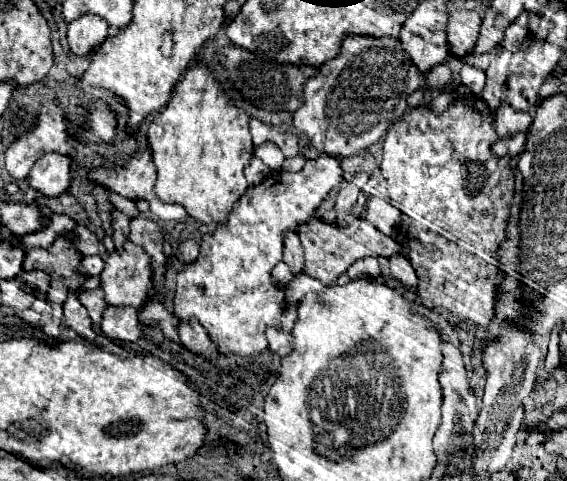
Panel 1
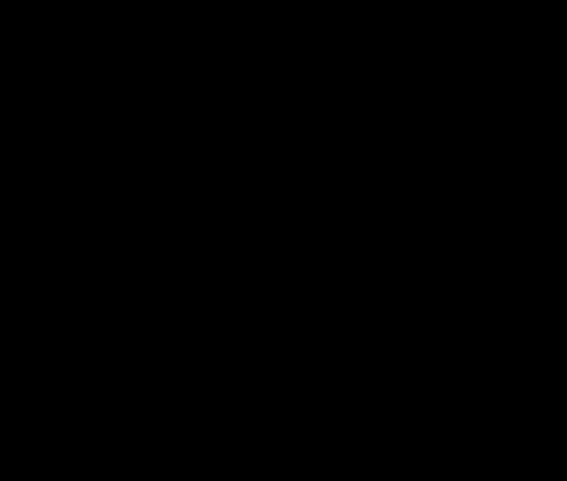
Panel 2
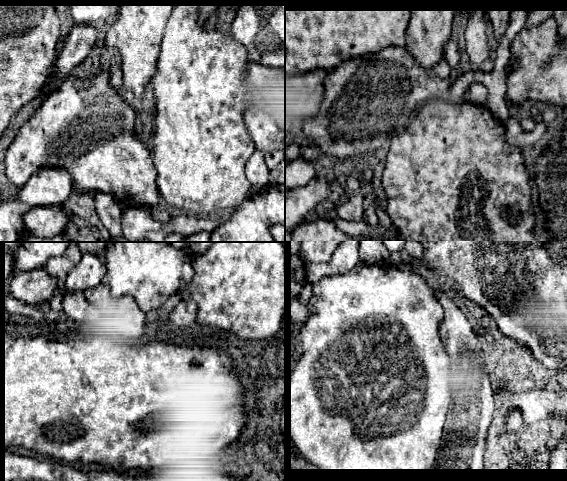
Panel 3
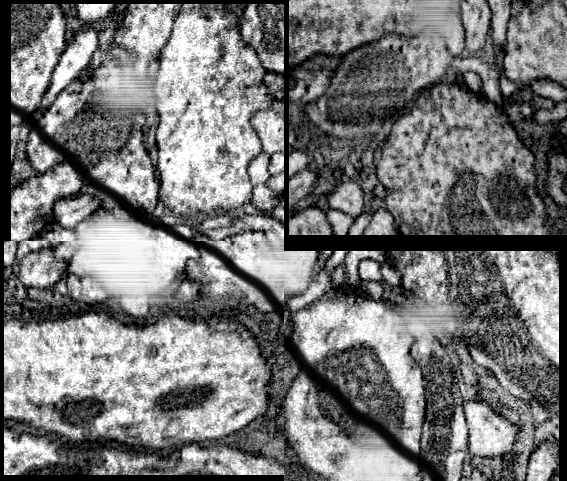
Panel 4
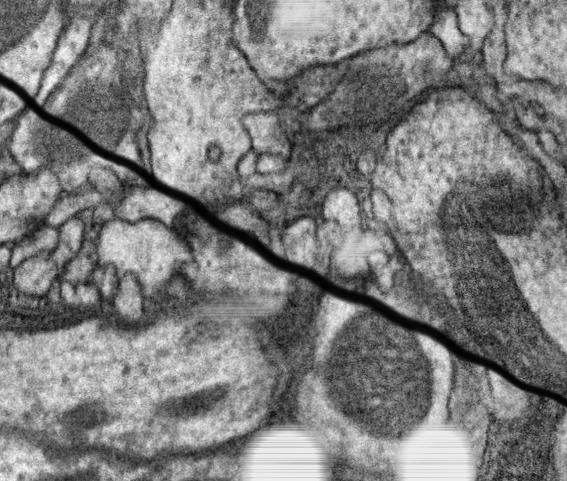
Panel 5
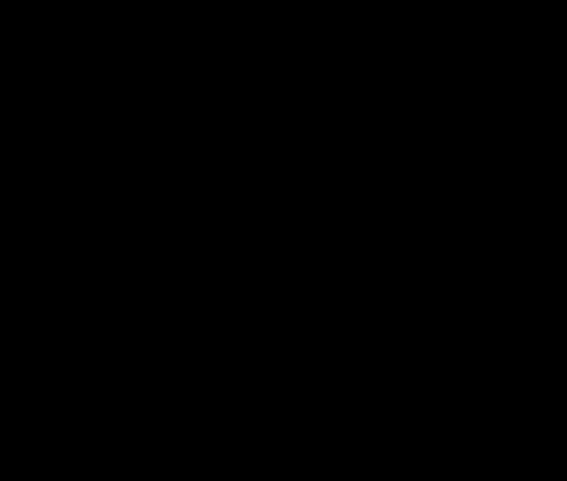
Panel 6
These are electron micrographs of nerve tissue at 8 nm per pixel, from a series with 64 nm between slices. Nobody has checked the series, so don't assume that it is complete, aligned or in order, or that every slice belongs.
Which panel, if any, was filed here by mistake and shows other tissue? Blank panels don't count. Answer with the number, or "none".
none

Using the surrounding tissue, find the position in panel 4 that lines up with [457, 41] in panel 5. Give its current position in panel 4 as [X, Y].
[460, 36]

